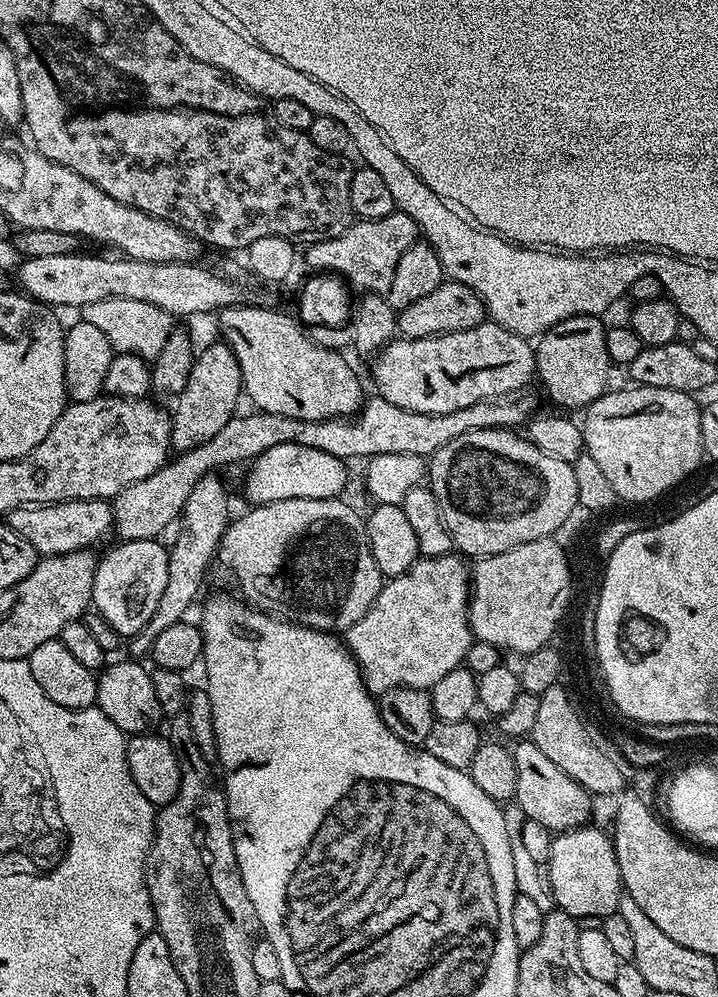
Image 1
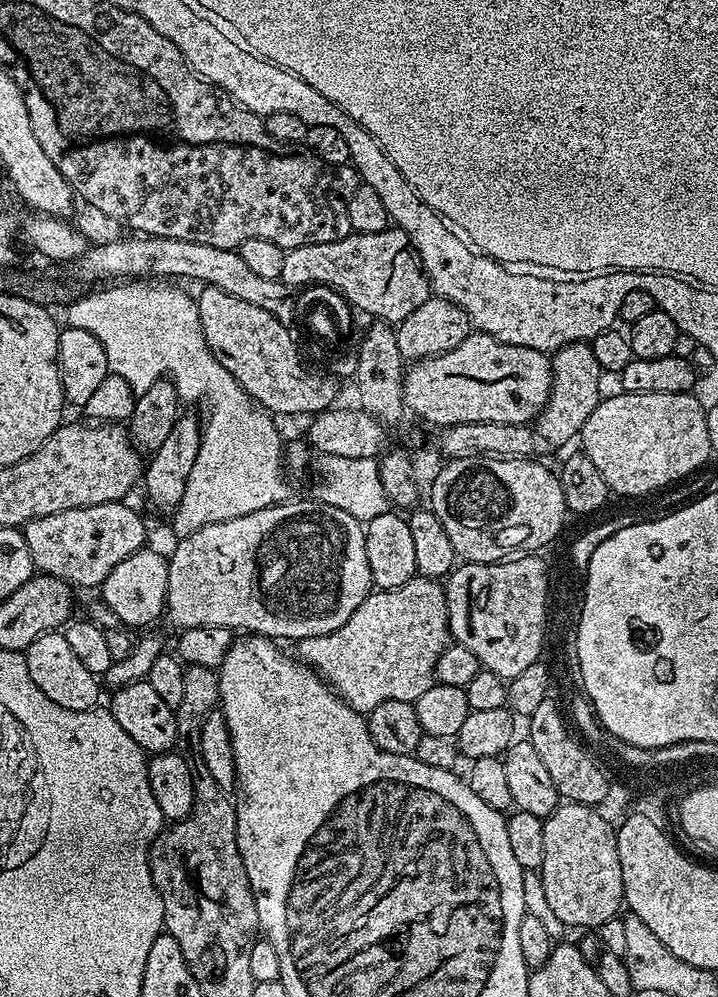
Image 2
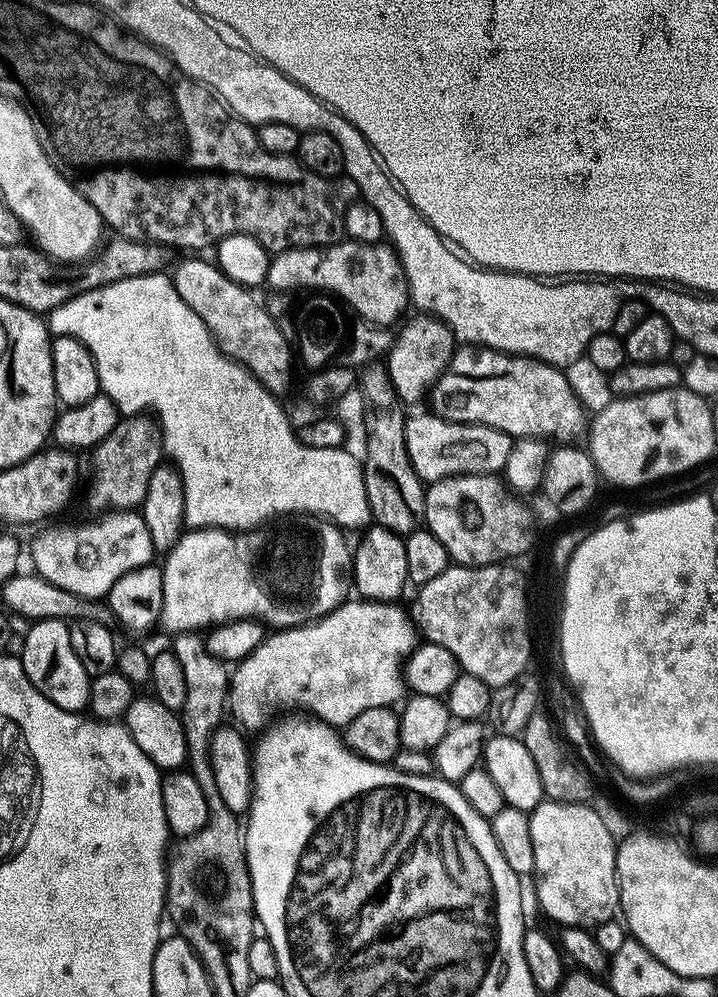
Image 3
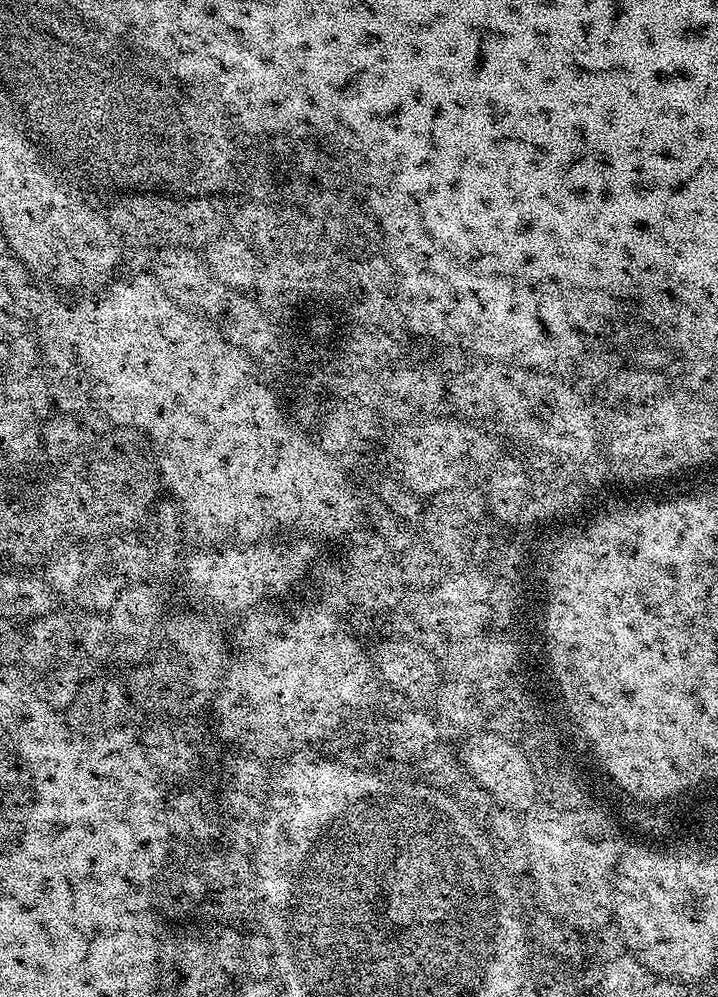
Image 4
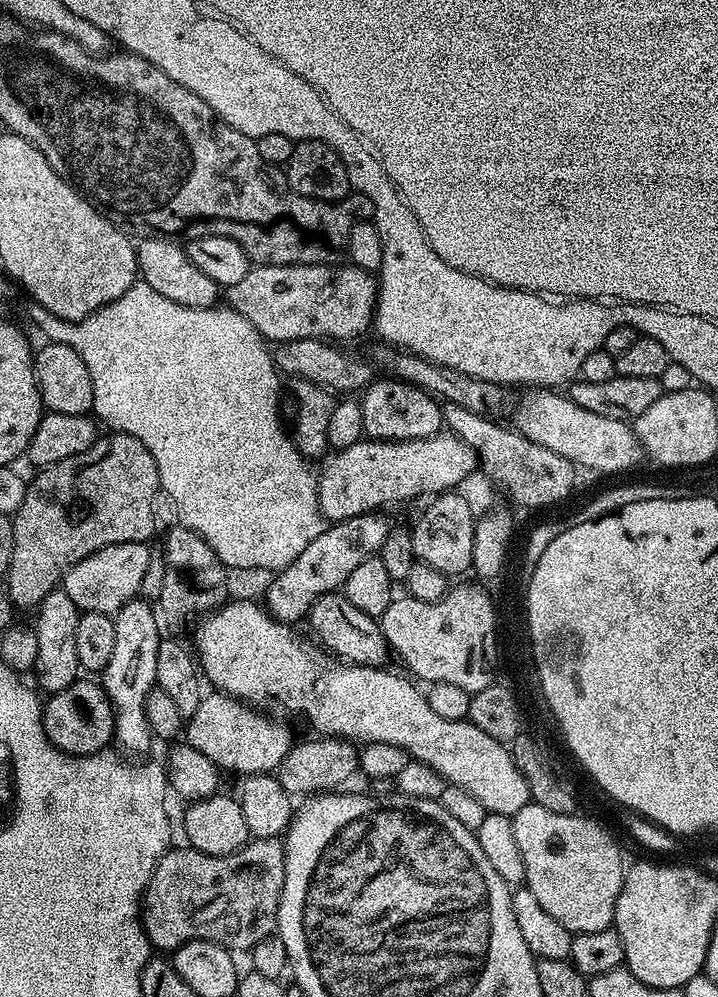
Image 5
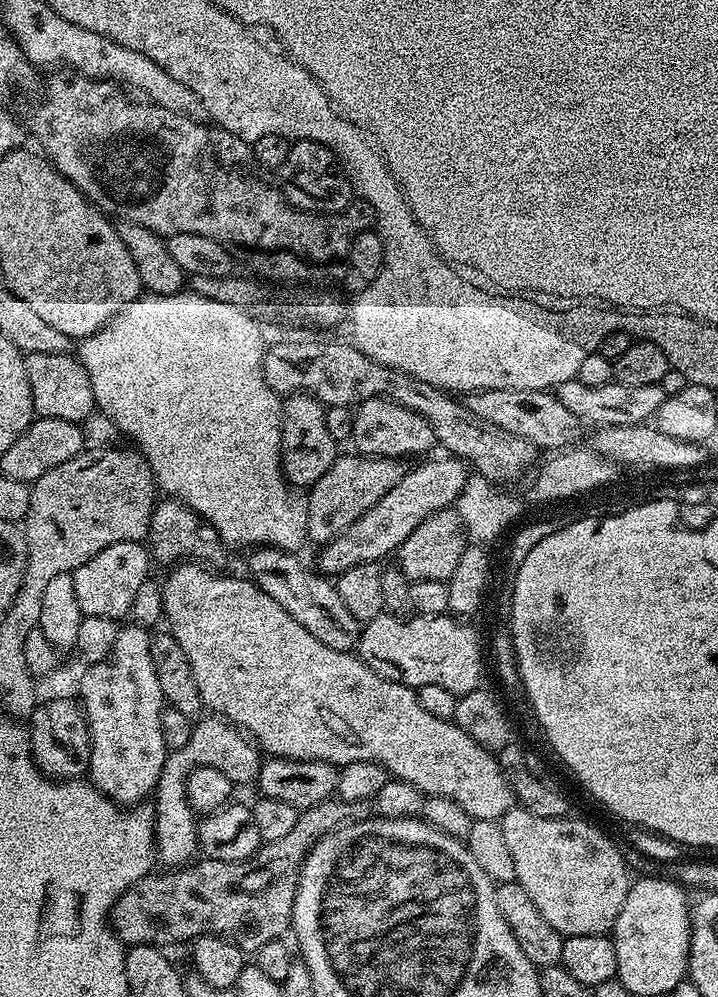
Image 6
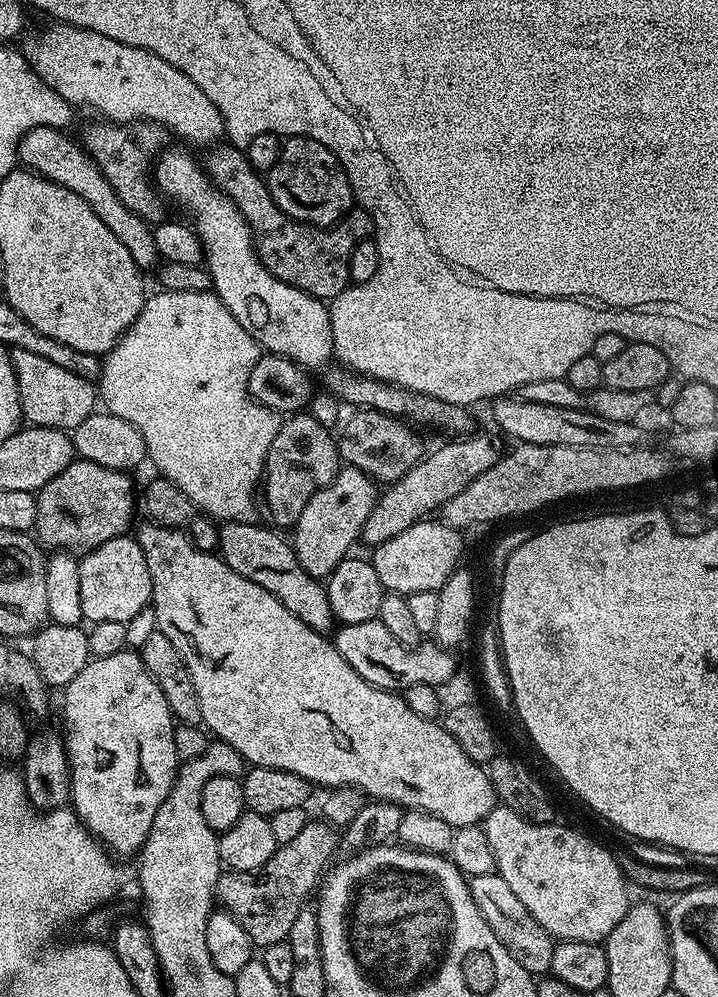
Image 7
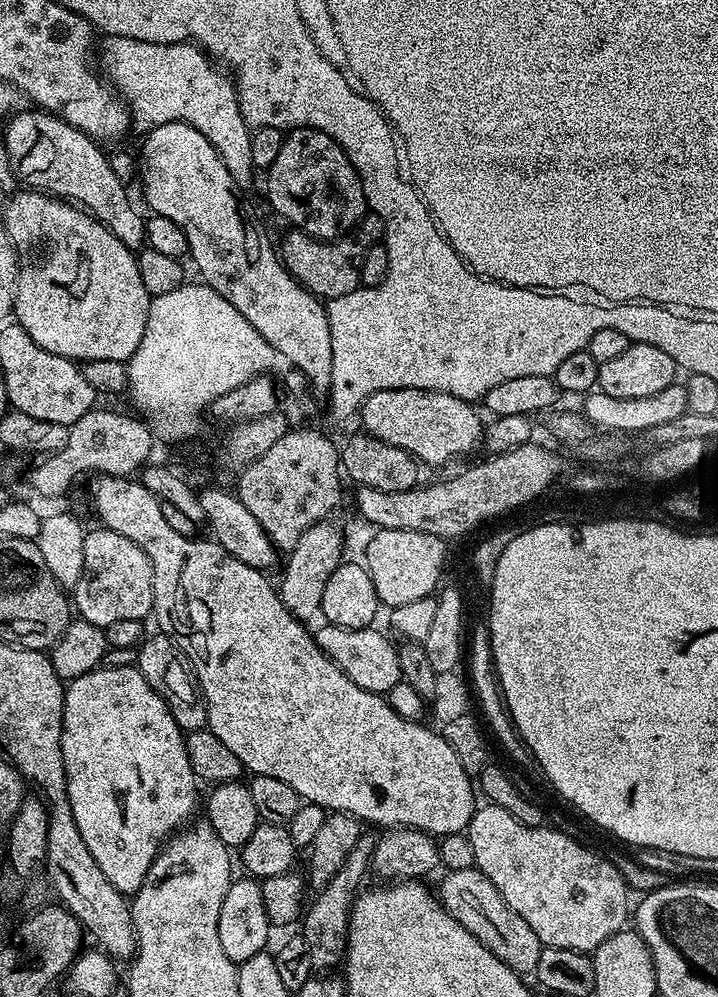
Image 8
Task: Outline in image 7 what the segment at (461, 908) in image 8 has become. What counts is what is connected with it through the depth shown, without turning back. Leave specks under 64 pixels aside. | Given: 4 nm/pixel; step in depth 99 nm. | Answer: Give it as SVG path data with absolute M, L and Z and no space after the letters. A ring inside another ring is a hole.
M496 872L473 876L468 880L468 889L476 900L478 910L482 910L482 918L486 918L490 930L494 930L502 946L506 946L506 950L510 950L510 954L514 954L514 958L522 962L525 970L536 978L551 973L550 961L554 959L554 946L557 941L533 918L530 910L522 906L522 901L514 895L510 886L506 886L504 879Z

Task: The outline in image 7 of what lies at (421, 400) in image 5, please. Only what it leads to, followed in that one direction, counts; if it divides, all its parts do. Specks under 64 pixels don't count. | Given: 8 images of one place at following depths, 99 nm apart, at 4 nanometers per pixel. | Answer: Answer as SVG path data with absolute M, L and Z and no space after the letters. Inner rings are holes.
M372 408L356 410L353 416L343 421L344 437L338 440L340 459L349 468L357 468L366 473L371 480L387 486L400 480L419 460L426 455L426 447L411 432L403 419L387 416L385 412L375 412Z

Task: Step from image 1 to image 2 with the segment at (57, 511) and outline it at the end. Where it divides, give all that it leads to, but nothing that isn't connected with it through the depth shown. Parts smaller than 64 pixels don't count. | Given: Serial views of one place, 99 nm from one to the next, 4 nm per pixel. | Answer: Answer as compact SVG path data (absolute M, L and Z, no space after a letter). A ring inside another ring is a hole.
M113 502L99 504L98 506L86 506L74 510L62 510L58 514L46 514L42 518L34 518L23 525L22 531L26 538L26 546L30 546L30 558L33 569L37 573L52 575L54 578L64 580L65 583L80 588L92 588L103 584L106 574L122 562L122 558L128 558L130 554L145 547L144 520L128 505L128 502Z

